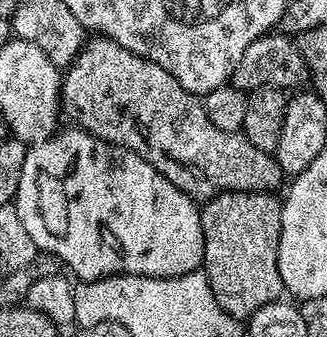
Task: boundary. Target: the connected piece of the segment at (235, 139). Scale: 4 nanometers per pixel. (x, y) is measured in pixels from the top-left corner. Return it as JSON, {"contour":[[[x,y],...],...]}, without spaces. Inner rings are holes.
{"contour":[[[92,37],[85,42],[84,46],[76,54],[76,58],[67,64],[66,70],[62,75],[60,84],[60,100],[62,110],[72,118],[72,121],[78,120],[79,126],[90,134],[95,135],[98,139],[107,139],[109,143],[113,143],[116,147],[124,147],[127,151],[133,151],[135,155],[141,155],[150,165],[154,165],[154,169],[158,169],[158,173],[162,173],[162,177],[166,177],[178,189],[185,191],[187,195],[191,195],[193,200],[207,201],[215,195],[220,195],[224,191],[267,191],[275,192],[276,186],[286,179],[285,173],[278,165],[275,154],[262,149],[254,149],[254,145],[250,145],[250,141],[244,134],[239,131],[223,131],[217,129],[215,125],[210,125],[210,117],[206,117],[206,109],[203,102],[197,96],[192,95],[186,89],[182,89],[178,85],[178,81],[170,73],[166,73],[166,69],[162,69],[162,65],[154,65],[154,61],[150,61],[141,55],[130,53],[130,49],[122,49],[122,45],[118,45],[118,41],[106,39],[103,37]]]}

